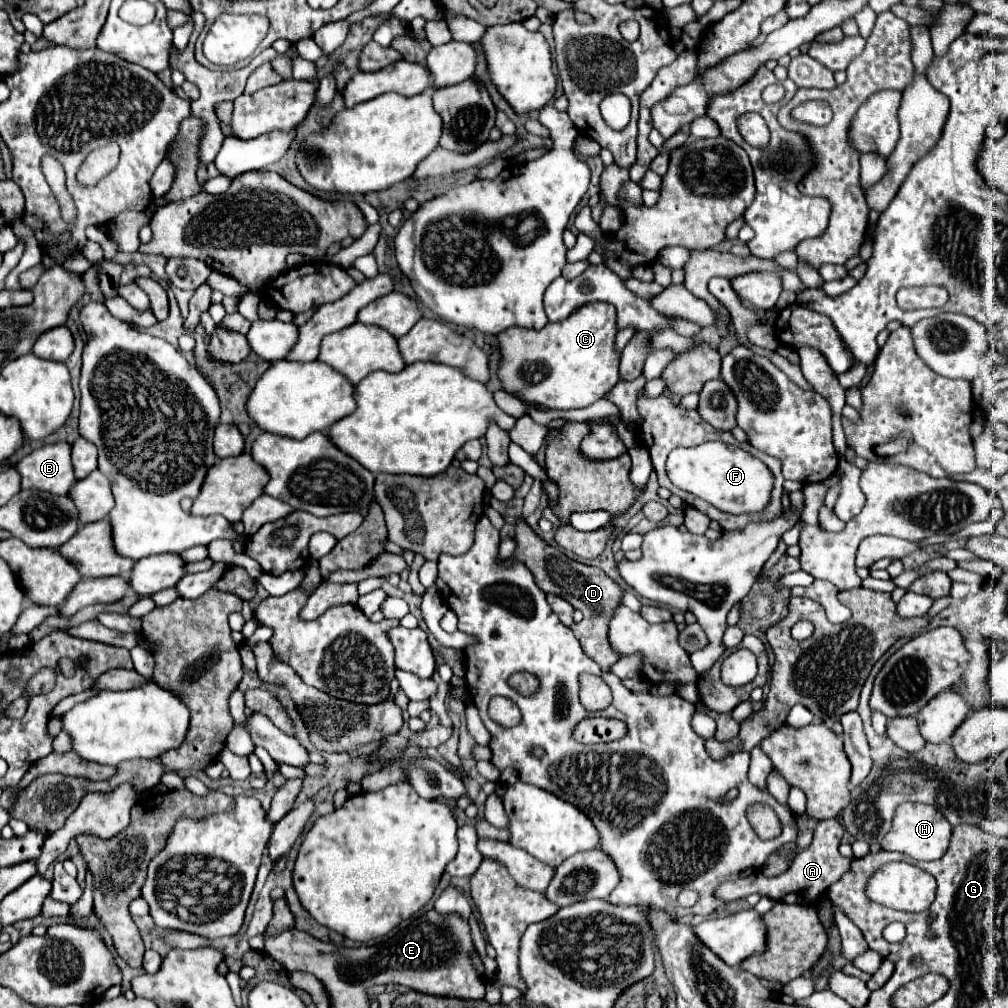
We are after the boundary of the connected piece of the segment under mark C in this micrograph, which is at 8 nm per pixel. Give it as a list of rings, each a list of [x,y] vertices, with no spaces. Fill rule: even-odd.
[[[588,302],[574,310],[566,320],[548,322],[542,330],[530,328],[508,328],[498,336],[500,340],[500,366],[498,380],[502,390],[524,400],[534,402],[544,408],[586,408],[610,392],[618,382],[618,360],[620,354],[614,352],[616,336],[616,308],[608,302]]]

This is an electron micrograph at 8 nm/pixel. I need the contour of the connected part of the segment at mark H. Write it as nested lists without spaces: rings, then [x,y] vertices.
[[[906,802],[900,804],[894,816],[894,824],[886,838],[882,840],[882,846],[886,850],[898,850],[914,860],[938,860],[946,854],[952,838],[952,826],[950,822],[934,808],[928,804],[918,804],[918,802]]]

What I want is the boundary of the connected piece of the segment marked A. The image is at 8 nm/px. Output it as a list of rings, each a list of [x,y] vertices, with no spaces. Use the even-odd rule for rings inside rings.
[[[836,818],[822,820],[815,828],[811,845],[792,858],[792,864],[784,874],[774,876],[774,878],[768,878],[764,874],[754,874],[754,876],[748,876],[748,878],[740,878],[736,882],[724,882],[718,888],[714,888],[714,896],[728,904],[732,900],[746,898],[752,892],[758,892],[760,896],[768,896],[768,898],[772,898],[776,902],[806,904],[806,906],[808,904],[816,904],[818,894],[828,890],[828,886],[832,886],[836,880],[840,880],[842,874],[850,868],[852,860],[844,858],[838,852],[842,834],[844,834],[844,828]]]

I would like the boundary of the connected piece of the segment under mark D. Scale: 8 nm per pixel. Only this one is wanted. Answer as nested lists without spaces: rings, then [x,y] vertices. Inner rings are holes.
[[[524,520],[516,522],[514,536],[516,536],[518,548],[510,560],[522,560],[534,572],[538,586],[546,594],[560,594],[564,600],[568,600],[574,608],[578,608],[584,614],[584,620],[578,624],[572,624],[570,630],[578,638],[584,654],[590,656],[594,662],[598,662],[602,670],[608,670],[620,658],[620,656],[614,656],[614,652],[610,652],[610,644],[606,640],[606,624],[614,612],[614,604],[620,604],[620,594],[622,594],[620,586],[604,570],[576,562],[568,558],[564,552],[560,552],[558,548],[546,544],[540,536],[532,532],[532,528]]]

